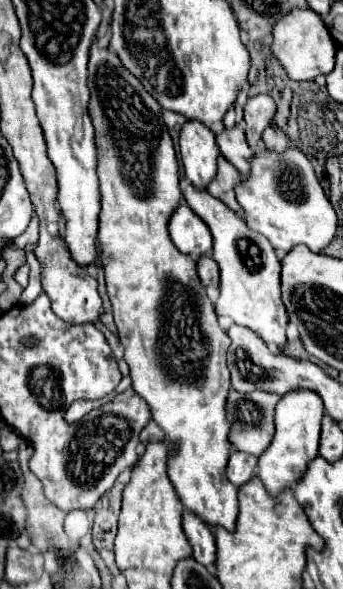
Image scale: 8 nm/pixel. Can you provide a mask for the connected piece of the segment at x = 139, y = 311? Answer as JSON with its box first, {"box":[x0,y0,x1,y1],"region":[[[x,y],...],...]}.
{"box":[89,40,239,530],"region":[[[93,40],[89,56],[89,90],[89,116],[95,128],[101,186],[99,240],[103,246],[103,270],[117,334],[125,348],[123,358],[131,370],[131,386],[149,404],[153,420],[165,432],[165,442],[171,446],[169,478],[183,506],[199,514],[209,526],[233,530],[239,512],[237,488],[225,476],[225,466],[233,450],[229,440],[231,424],[225,418],[225,402],[231,388],[225,354],[231,342],[217,324],[213,302],[207,298],[205,286],[197,276],[197,262],[179,252],[169,236],[169,218],[183,198],[173,140],[163,124],[159,102],[145,92],[143,84],[121,64],[119,56],[109,48],[99,48],[97,40]]]}

